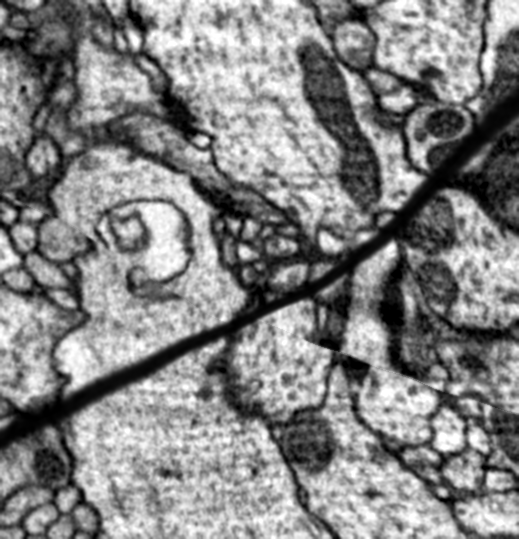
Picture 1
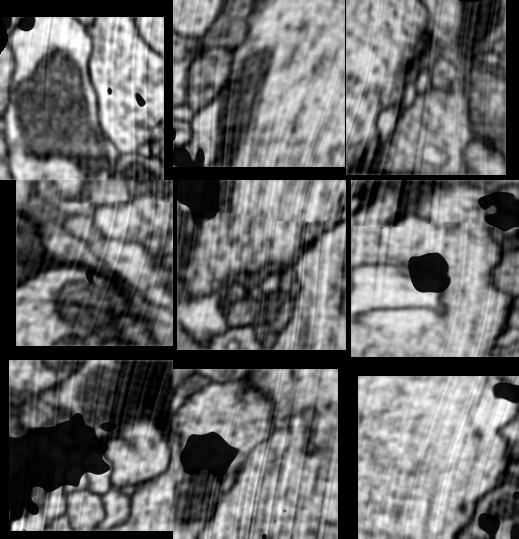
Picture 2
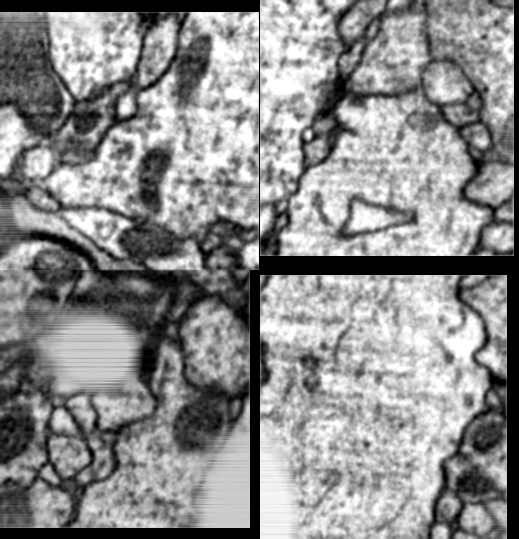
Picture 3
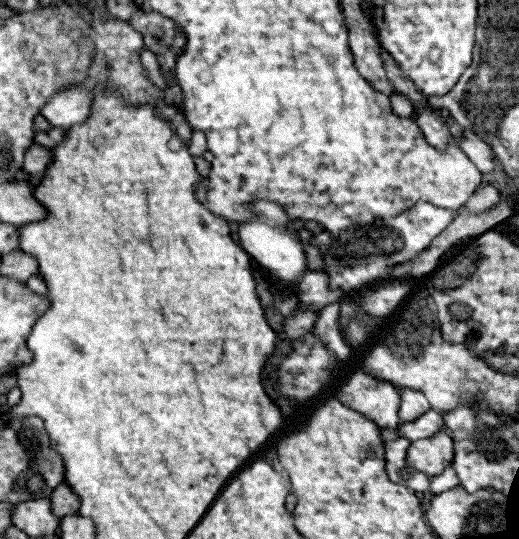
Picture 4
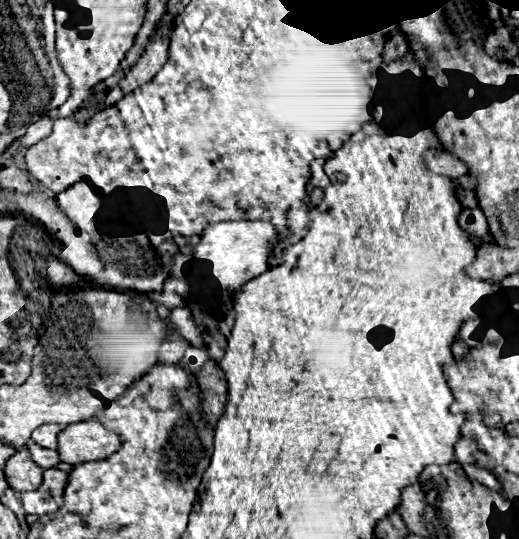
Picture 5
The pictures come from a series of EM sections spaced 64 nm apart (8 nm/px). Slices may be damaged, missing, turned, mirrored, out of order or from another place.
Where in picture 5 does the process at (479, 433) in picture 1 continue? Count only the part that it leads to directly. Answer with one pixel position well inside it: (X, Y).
(44, 458)

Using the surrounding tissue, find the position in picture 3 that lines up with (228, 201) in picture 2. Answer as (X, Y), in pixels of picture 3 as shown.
(169, 169)

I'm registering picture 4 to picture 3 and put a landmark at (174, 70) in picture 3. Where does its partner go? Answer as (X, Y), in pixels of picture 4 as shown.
(350, 66)

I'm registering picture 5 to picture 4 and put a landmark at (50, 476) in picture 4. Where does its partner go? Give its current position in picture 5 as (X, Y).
(409, 514)

